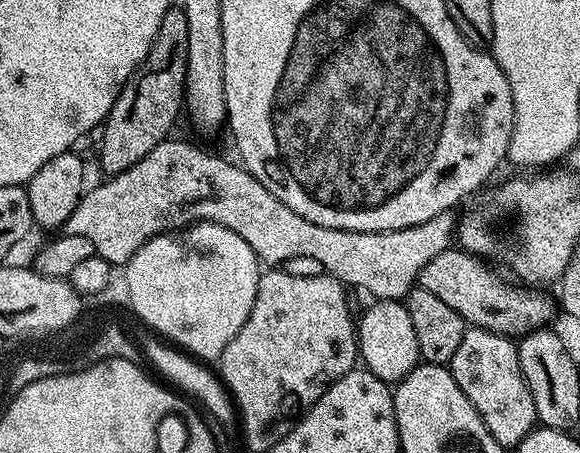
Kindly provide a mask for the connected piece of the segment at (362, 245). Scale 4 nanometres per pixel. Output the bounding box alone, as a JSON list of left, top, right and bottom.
[62,138,458,300]

